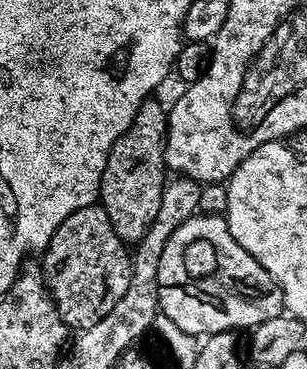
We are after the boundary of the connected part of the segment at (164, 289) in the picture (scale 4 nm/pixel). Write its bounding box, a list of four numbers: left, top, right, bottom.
[155,214,284,337]

